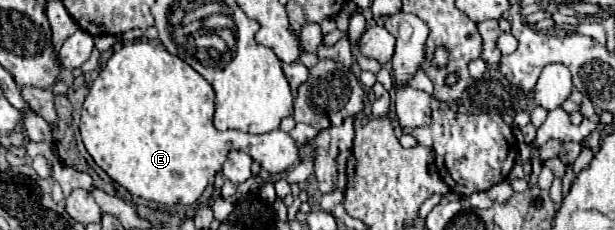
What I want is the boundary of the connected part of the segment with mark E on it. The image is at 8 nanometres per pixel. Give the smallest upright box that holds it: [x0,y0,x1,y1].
[80,39,298,205]

